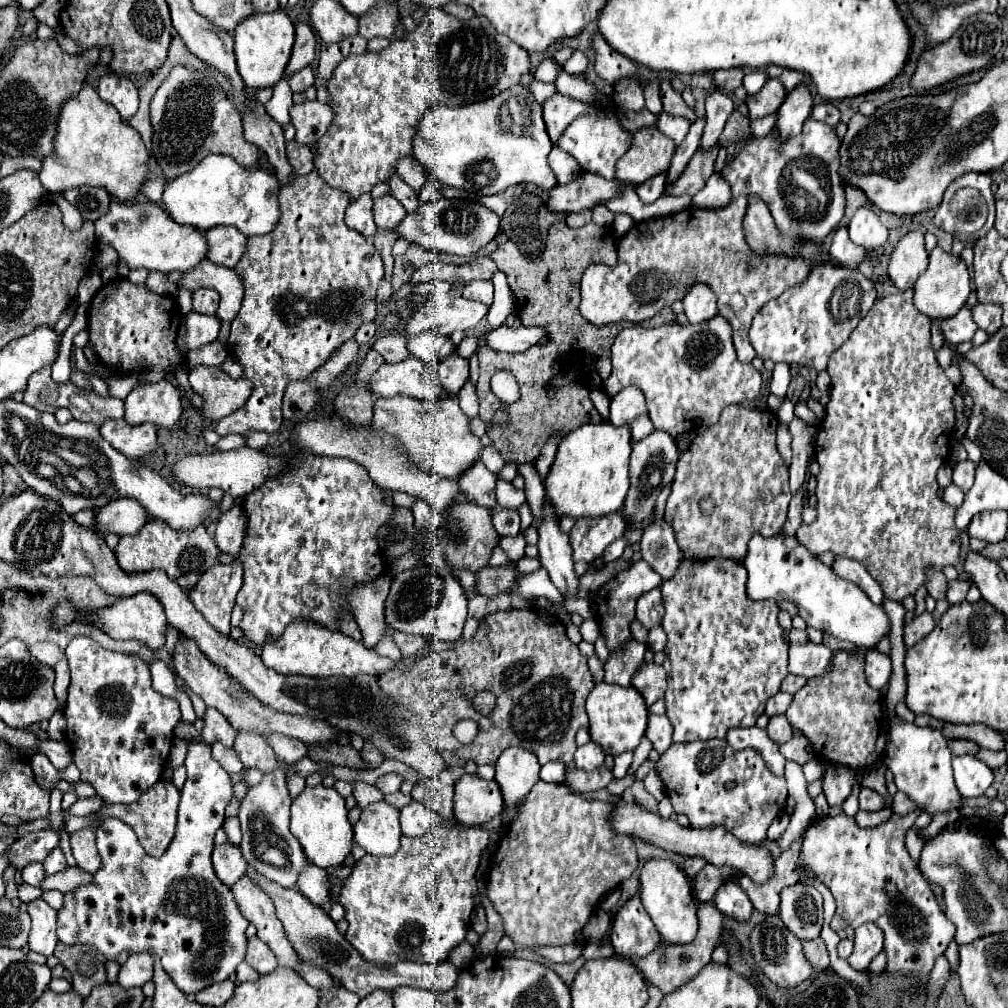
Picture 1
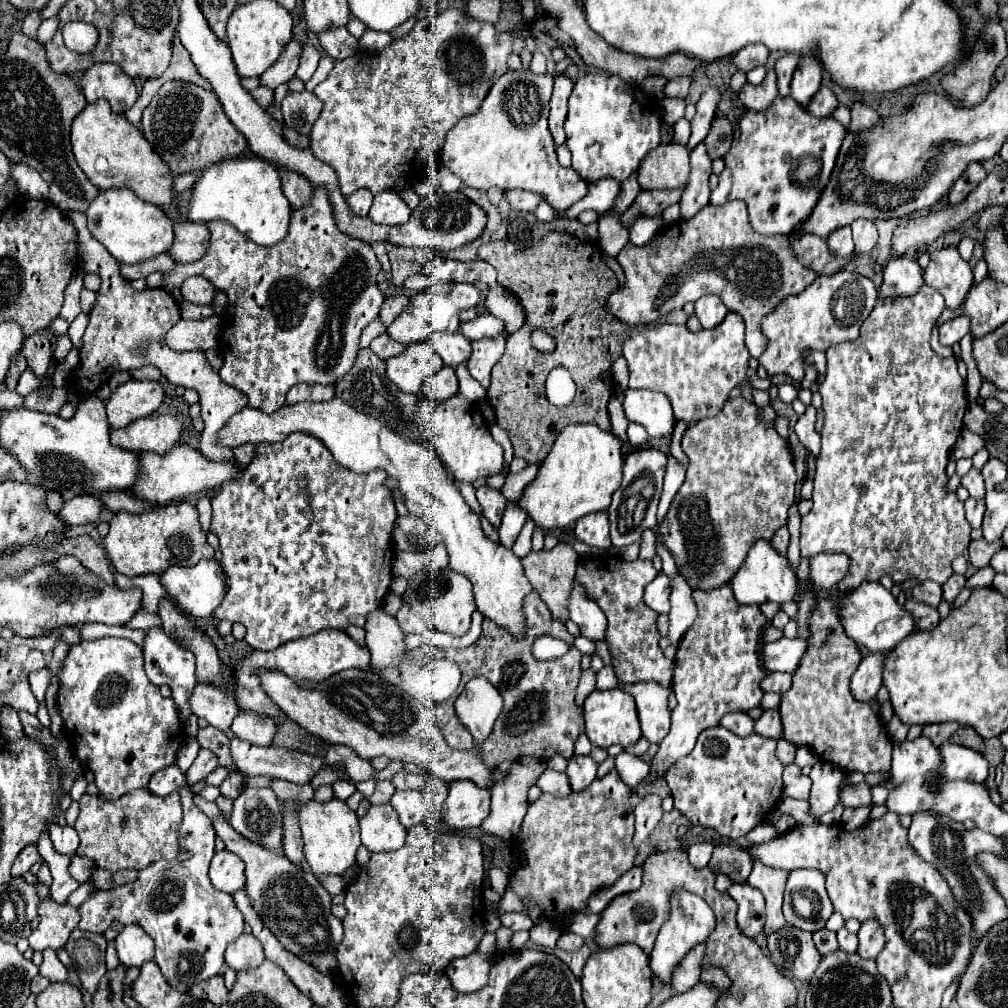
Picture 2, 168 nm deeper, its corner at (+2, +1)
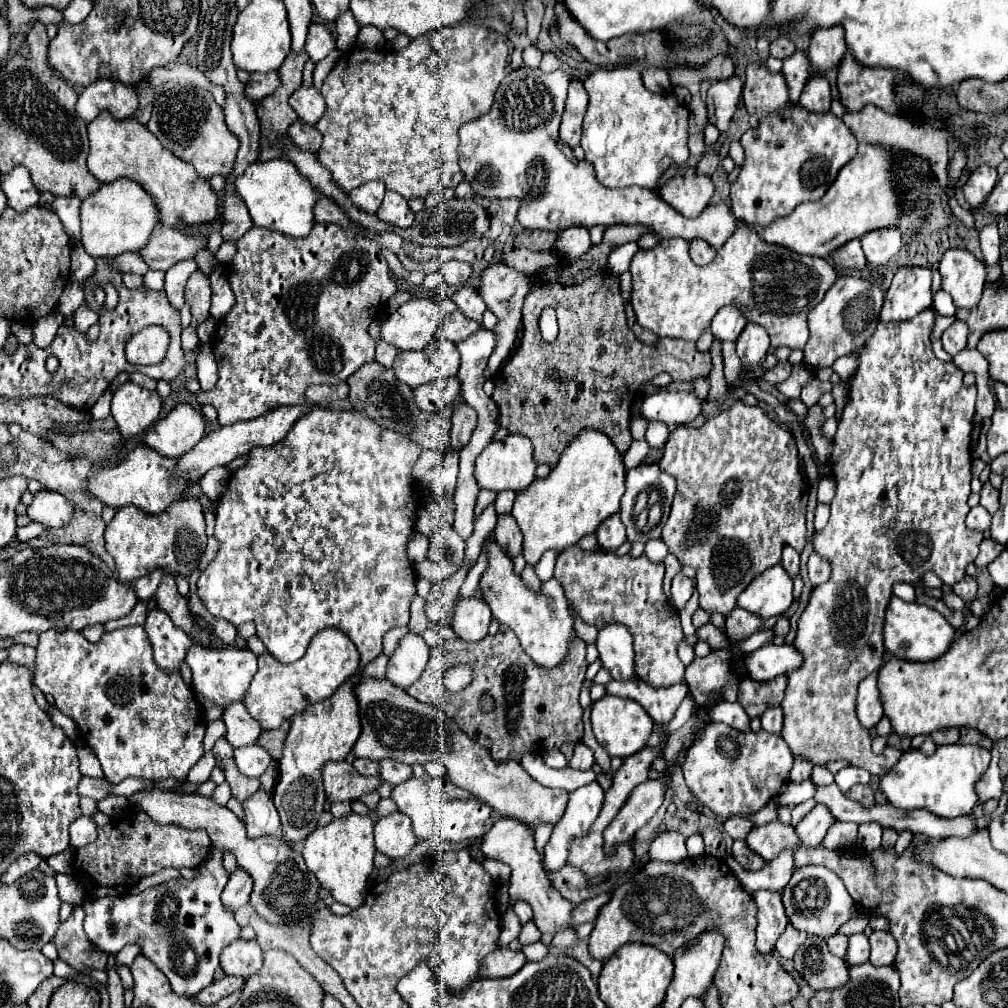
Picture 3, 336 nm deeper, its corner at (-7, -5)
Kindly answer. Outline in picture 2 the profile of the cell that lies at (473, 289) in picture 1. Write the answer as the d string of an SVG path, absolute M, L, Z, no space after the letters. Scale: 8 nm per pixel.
M455 283L449 291L449 299L459 307L459 309L471 309L477 303L481 303L481 291L475 285L469 283Z

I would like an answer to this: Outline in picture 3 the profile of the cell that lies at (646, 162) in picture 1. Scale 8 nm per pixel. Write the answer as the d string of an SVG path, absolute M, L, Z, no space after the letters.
M686 165L678 175L668 179L660 189L660 197L684 217L698 217L708 205L714 185L710 177L698 175L694 167Z

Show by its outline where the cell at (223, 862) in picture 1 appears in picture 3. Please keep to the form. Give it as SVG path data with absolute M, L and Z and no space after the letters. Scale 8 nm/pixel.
M236 867L236 871L232 871L228 875L228 883L224 887L224 893L222 893L222 903L236 911L238 907L246 905L250 901L250 893L252 893L252 877L242 869L242 867Z

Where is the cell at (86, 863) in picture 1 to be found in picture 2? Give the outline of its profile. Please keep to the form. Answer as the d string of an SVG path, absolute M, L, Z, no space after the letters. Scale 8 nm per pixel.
M135 789L117 801L101 801L95 795L83 795L79 805L83 811L75 823L81 837L77 855L93 861L95 867L115 873L121 869L143 869L159 859L173 861L173 857L177 857L181 825L179 793L157 797L147 789Z

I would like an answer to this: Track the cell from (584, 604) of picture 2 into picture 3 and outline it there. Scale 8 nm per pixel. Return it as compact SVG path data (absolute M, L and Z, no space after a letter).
M606 623L598 629L596 647L602 665L612 673L612 679L634 679L634 649L632 635L620 623Z

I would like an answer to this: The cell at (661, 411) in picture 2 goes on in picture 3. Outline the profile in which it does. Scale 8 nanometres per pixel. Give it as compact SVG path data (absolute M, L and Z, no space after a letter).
M688 391L680 393L654 393L648 395L642 403L642 415L648 421L660 421L668 425L670 431L674 431L680 425L688 425L700 415L702 403L694 399Z

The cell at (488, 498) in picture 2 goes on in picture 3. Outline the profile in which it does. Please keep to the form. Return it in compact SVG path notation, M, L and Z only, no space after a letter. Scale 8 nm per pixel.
M510 513L498 515L494 539L502 549L506 549L506 553L510 553L510 557L516 557L522 551L522 531Z

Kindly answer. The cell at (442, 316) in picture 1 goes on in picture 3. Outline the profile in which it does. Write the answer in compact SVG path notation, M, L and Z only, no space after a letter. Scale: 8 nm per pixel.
M410 299L392 313L382 327L382 339L398 349L424 349L436 339L438 329L450 315L434 299Z

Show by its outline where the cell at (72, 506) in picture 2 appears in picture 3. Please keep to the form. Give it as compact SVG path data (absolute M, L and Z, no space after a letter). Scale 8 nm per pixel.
M36 493L28 505L28 517L46 527L66 527L74 517L74 505L60 493Z

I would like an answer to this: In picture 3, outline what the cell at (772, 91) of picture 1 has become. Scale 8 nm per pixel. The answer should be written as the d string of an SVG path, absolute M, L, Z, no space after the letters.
M754 63L746 69L742 95L748 115L758 119L764 119L770 111L776 111L788 103L788 87L784 75L770 75L760 63Z

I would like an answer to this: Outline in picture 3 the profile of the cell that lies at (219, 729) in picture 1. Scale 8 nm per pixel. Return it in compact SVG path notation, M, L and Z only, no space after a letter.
M192 645L186 657L188 667L192 669L192 691L202 701L210 701L222 709L228 709L232 703L242 703L244 693L250 685L250 679L256 671L256 655L248 649L238 647L226 647L226 649L214 649L214 647L198 647Z

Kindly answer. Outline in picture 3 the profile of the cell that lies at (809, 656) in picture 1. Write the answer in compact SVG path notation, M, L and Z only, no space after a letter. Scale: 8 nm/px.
M764 645L746 655L750 679L768 681L778 675L796 671L802 665L802 655L792 645Z

